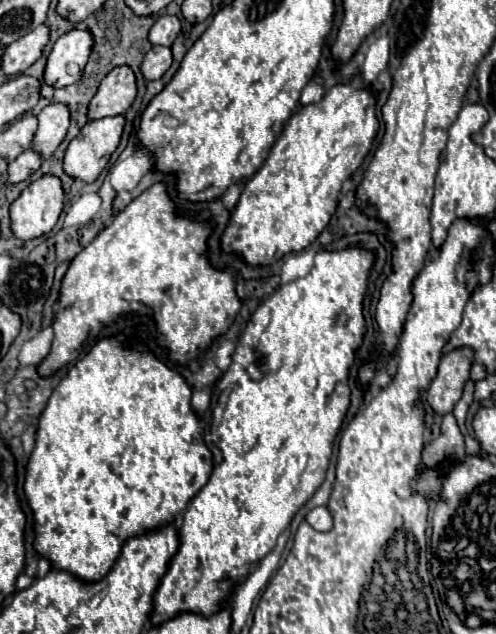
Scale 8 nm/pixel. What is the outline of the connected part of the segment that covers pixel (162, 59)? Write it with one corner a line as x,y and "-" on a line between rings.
153,46
141,64
143,76
147,80
159,80
171,66
173,62
173,52
169,46

